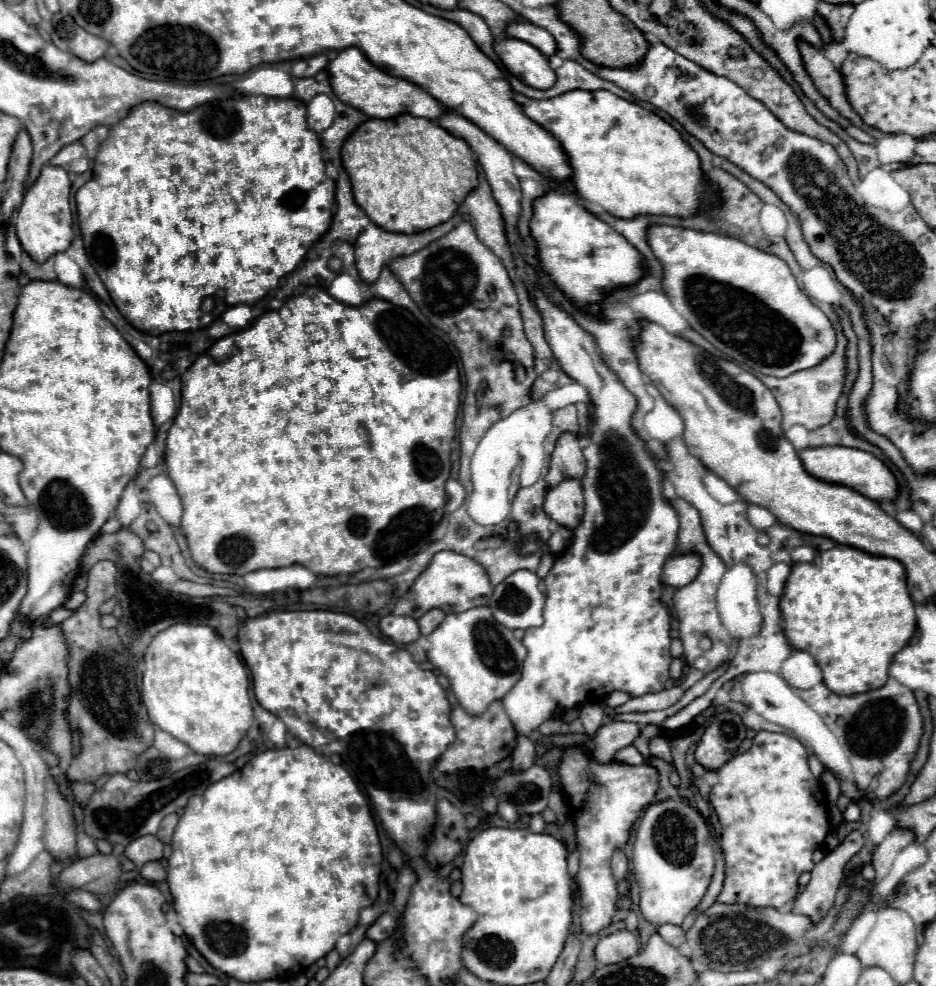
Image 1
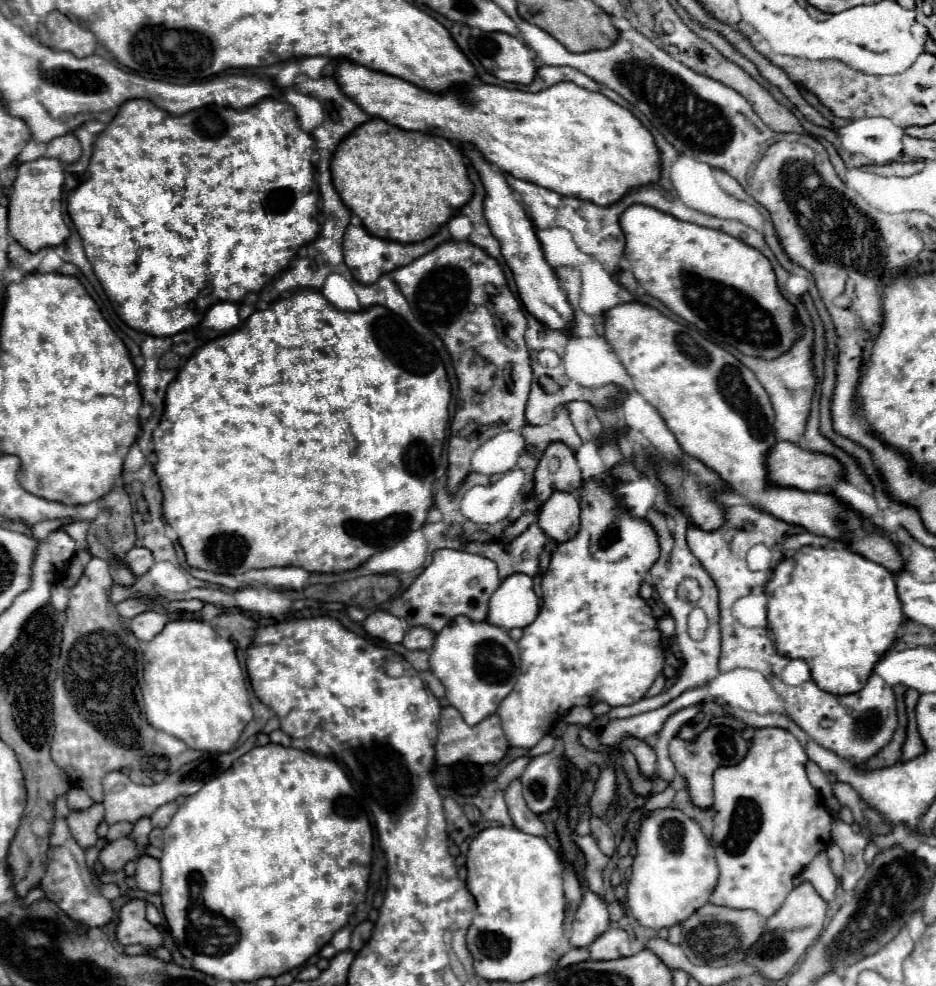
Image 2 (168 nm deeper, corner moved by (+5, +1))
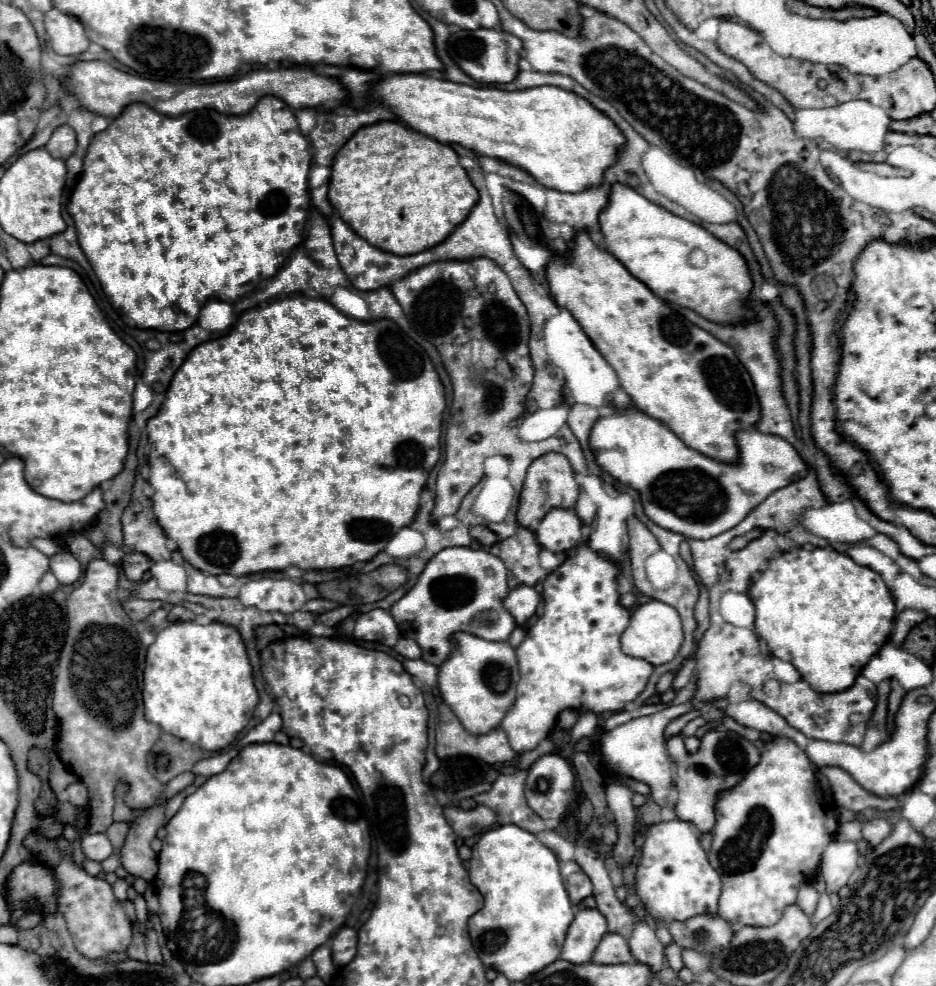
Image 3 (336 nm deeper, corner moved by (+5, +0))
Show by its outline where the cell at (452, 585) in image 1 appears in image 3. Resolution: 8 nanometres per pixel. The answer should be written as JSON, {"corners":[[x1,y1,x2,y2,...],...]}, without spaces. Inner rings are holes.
{"corners":[[446,548,438,552,430,562,426,564,424,572,420,574,416,586,390,608,390,614,394,616,396,624,402,628,402,634,414,638,422,648,422,658,430,664,440,666,444,662,444,656,448,656,448,636,452,632,468,632,474,636,480,636,484,640,508,640,512,630,516,628,516,622,512,620,510,612,502,606,504,596,508,594,508,582,506,582,506,566,504,562,490,554,488,550,474,550,474,548]]}

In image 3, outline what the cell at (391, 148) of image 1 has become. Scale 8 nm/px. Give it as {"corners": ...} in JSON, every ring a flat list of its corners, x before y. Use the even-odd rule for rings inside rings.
{"corners":[[390,120,360,128,340,148,332,164,328,198,340,218,366,242,380,250,408,256,408,252,422,252,424,248,432,248,432,244,440,244,440,240,444,240,444,236,448,236,448,232,468,216,478,200,478,190,460,166,458,154,448,144,440,144]]}

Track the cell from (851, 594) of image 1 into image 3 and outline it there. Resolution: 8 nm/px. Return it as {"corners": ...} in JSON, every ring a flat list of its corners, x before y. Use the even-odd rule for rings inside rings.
{"corners":[[804,547,794,548,794,550,788,550,788,552,782,552,780,556,772,558,768,562,768,568,760,574,760,578,752,584,750,588,750,598,754,600,754,606,756,606,756,634,760,638,764,638,768,642,768,648,770,652,780,658,780,660,786,660,790,664,794,664,802,678,812,684,812,688,816,688,816,692,842,692,842,690,848,690,852,688,852,684,856,682,856,676,860,674,860,670,870,662,872,656,878,654,878,650,886,644,886,640,890,638,892,634,892,626,894,626,894,614,896,614,896,606,894,606,894,598,888,590,888,586,884,584,882,576,878,572,874,572,872,568,868,566,860,566,856,564,848,554,842,554,842,552,836,552,832,548,820,548,816,547,814,550,804,550]]}

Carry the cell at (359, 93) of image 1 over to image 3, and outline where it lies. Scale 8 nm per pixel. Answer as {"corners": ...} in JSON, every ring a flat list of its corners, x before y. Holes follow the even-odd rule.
{"corners":[[394,74,384,76,376,84,372,84,372,90,382,100,382,104,412,130,422,132,442,144,460,144,480,156,488,156,504,164,522,168,538,184,558,192,584,192,584,188,598,188,604,182,604,172,618,160,618,152,626,144,626,136,608,114,592,106,586,98,558,86,508,92,492,86,474,88,434,76]]}

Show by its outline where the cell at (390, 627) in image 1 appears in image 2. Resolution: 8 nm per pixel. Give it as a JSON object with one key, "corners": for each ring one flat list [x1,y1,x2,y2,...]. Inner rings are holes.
{"corners":[[382,609,368,615,362,625,370,637,382,639,386,643,400,643,404,639,404,633,408,631,408,625,404,619,398,619,392,613]]}

